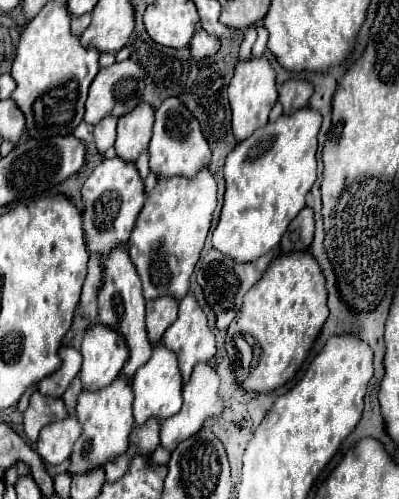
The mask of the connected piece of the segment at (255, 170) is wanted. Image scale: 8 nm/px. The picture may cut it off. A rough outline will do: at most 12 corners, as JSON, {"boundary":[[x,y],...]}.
{"boundary":[[321,114],[267,122],[227,154],[213,248],[279,246],[317,180]]}

